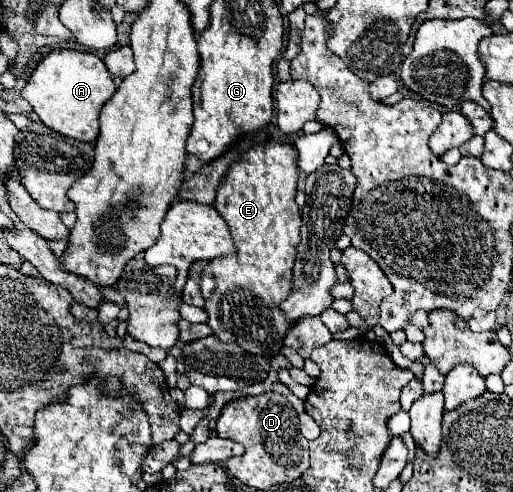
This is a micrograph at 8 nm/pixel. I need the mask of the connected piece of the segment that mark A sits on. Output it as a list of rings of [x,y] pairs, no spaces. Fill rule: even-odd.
[[[55,49],[47,53],[31,77],[27,79],[21,95],[33,105],[41,121],[67,137],[93,143],[99,135],[99,111],[107,99],[115,93],[115,83],[103,63],[95,53],[75,51],[75,49]]]

